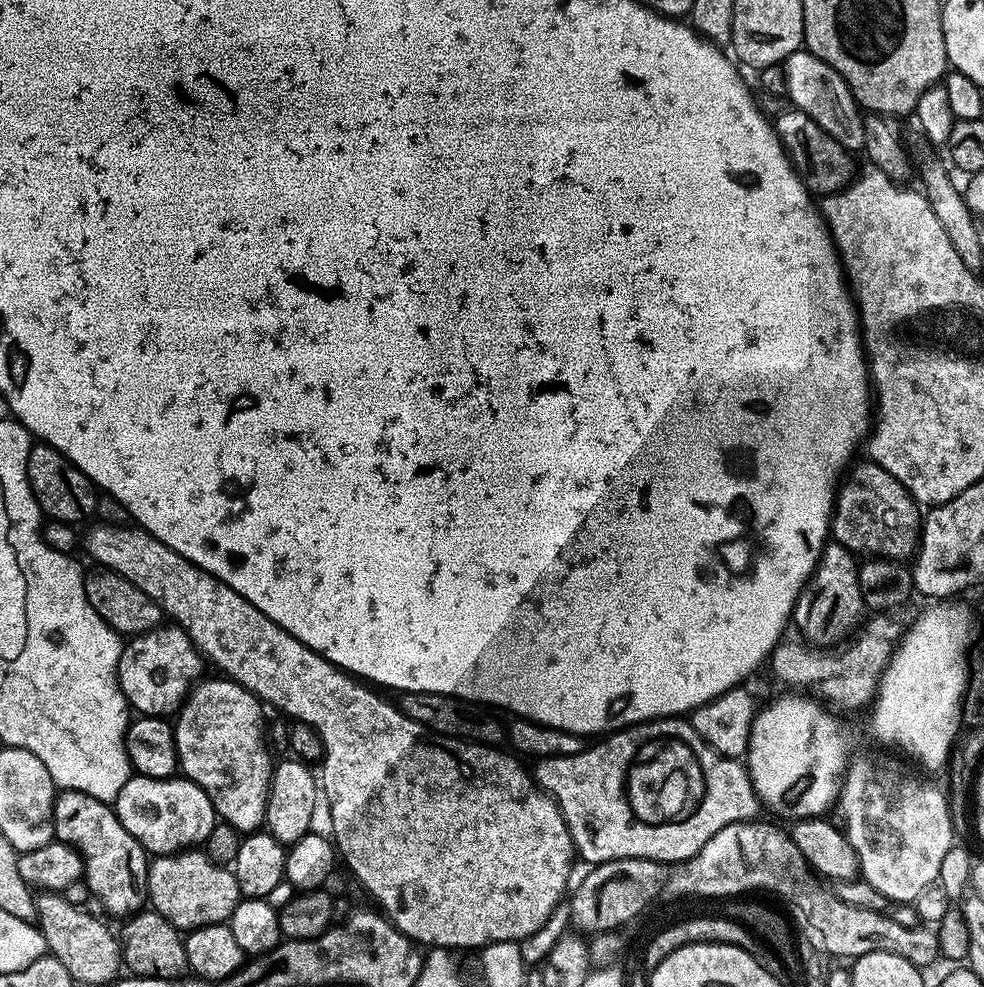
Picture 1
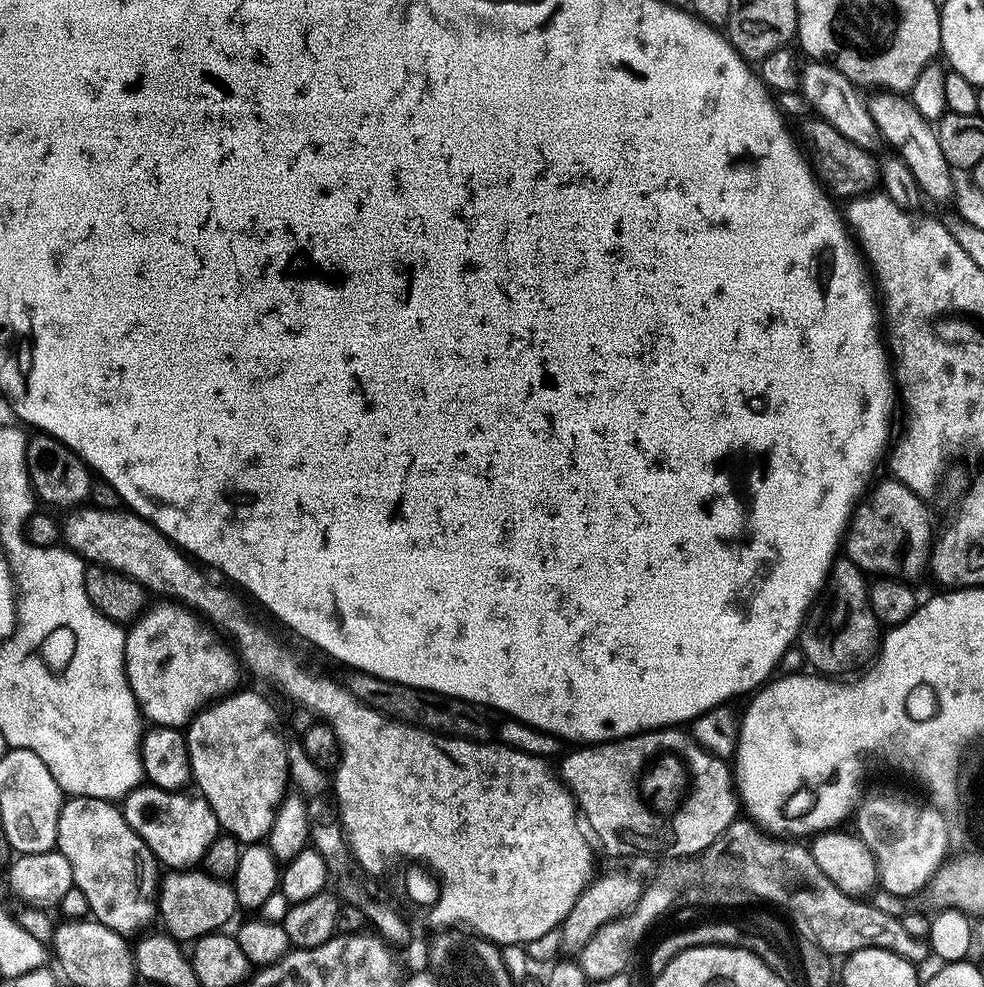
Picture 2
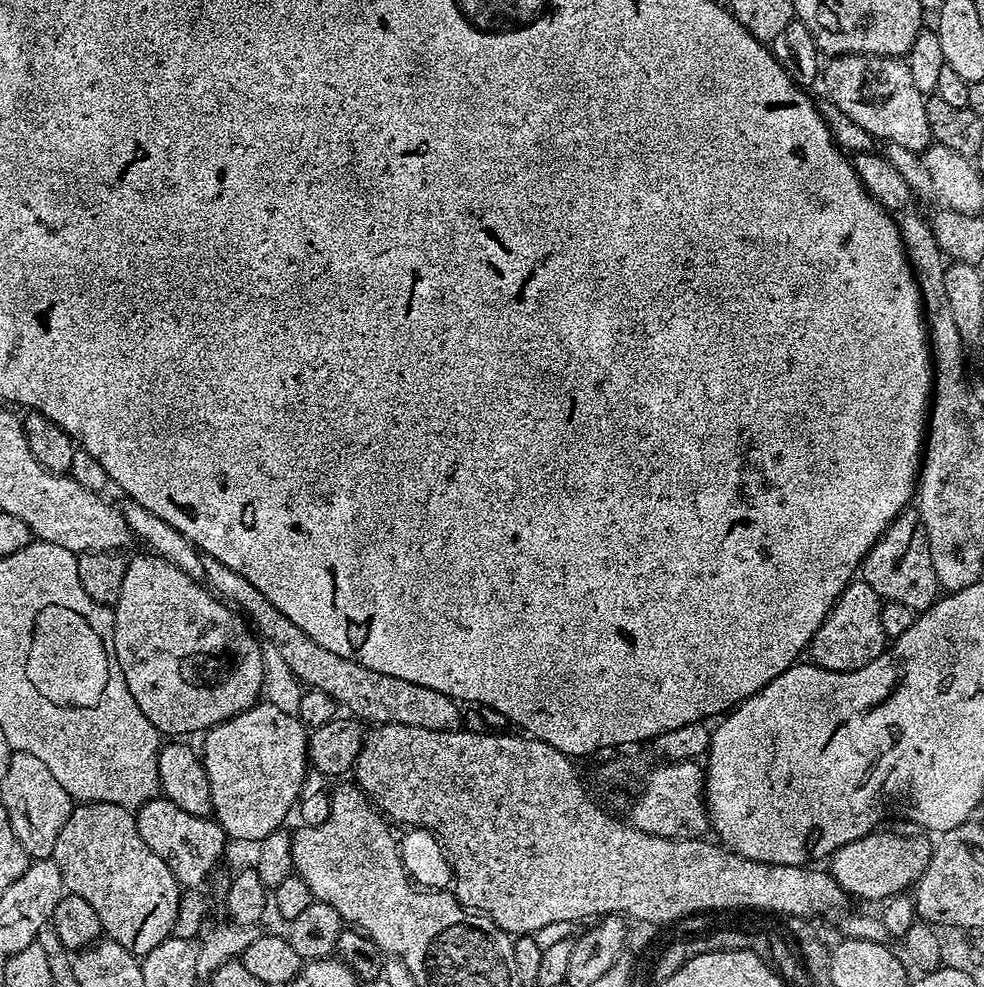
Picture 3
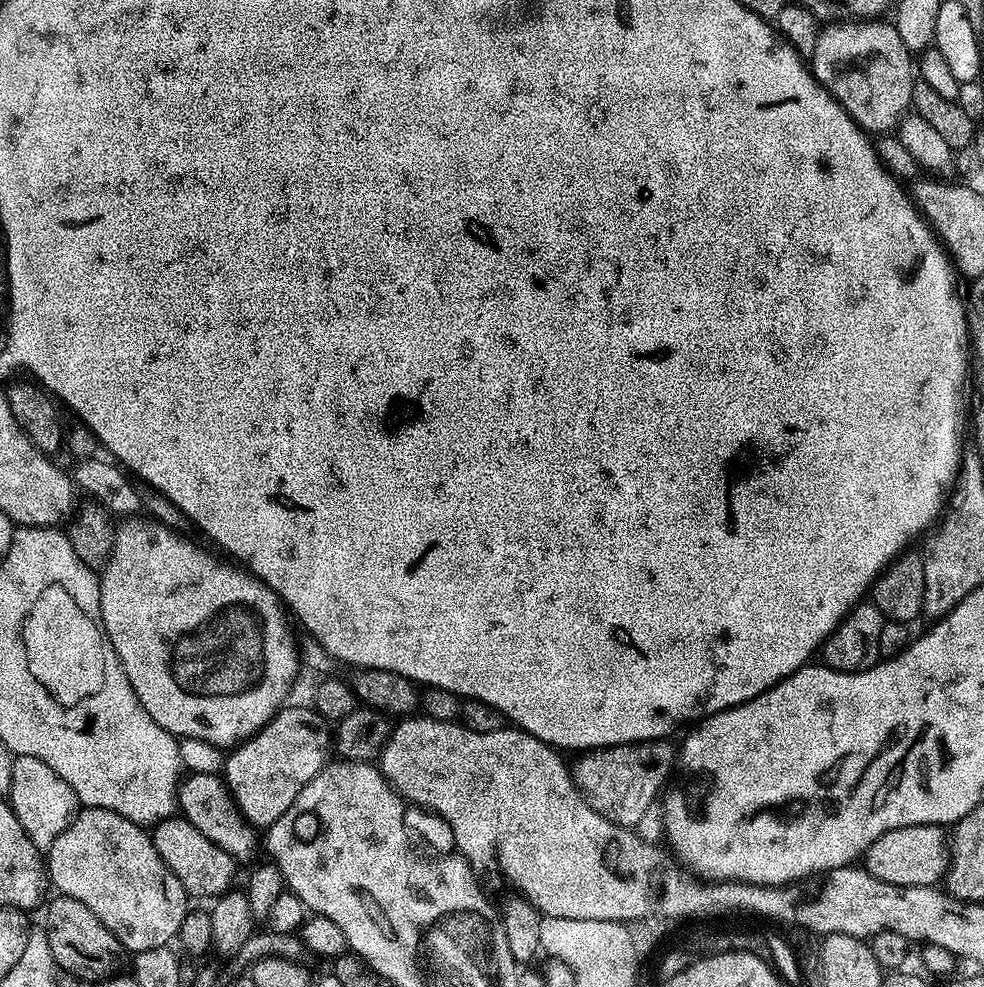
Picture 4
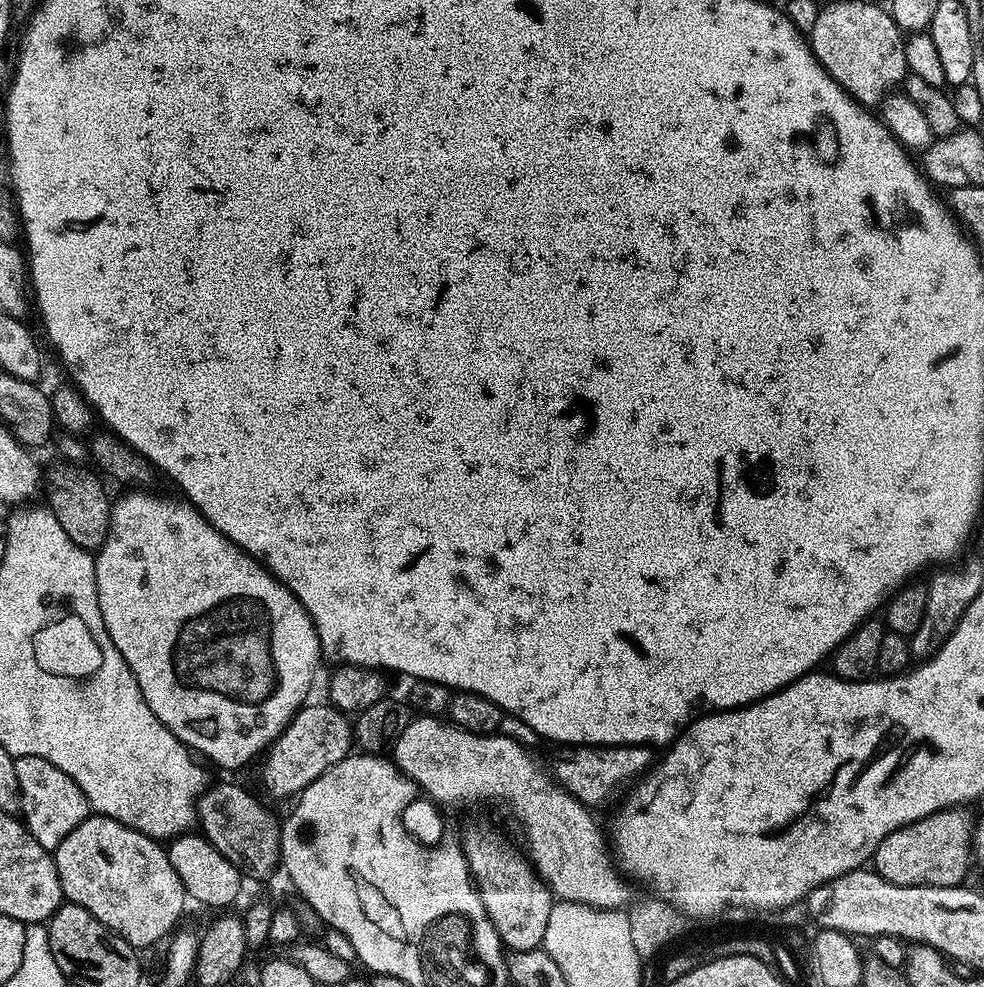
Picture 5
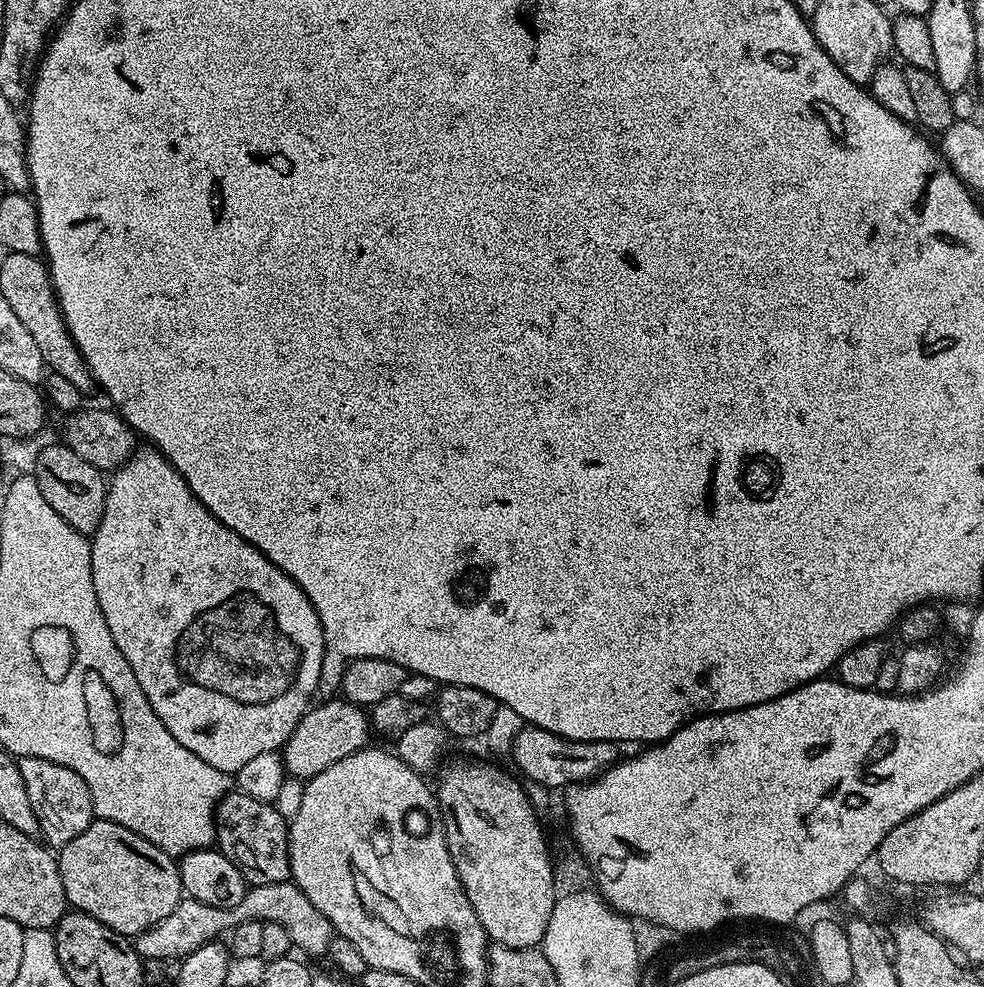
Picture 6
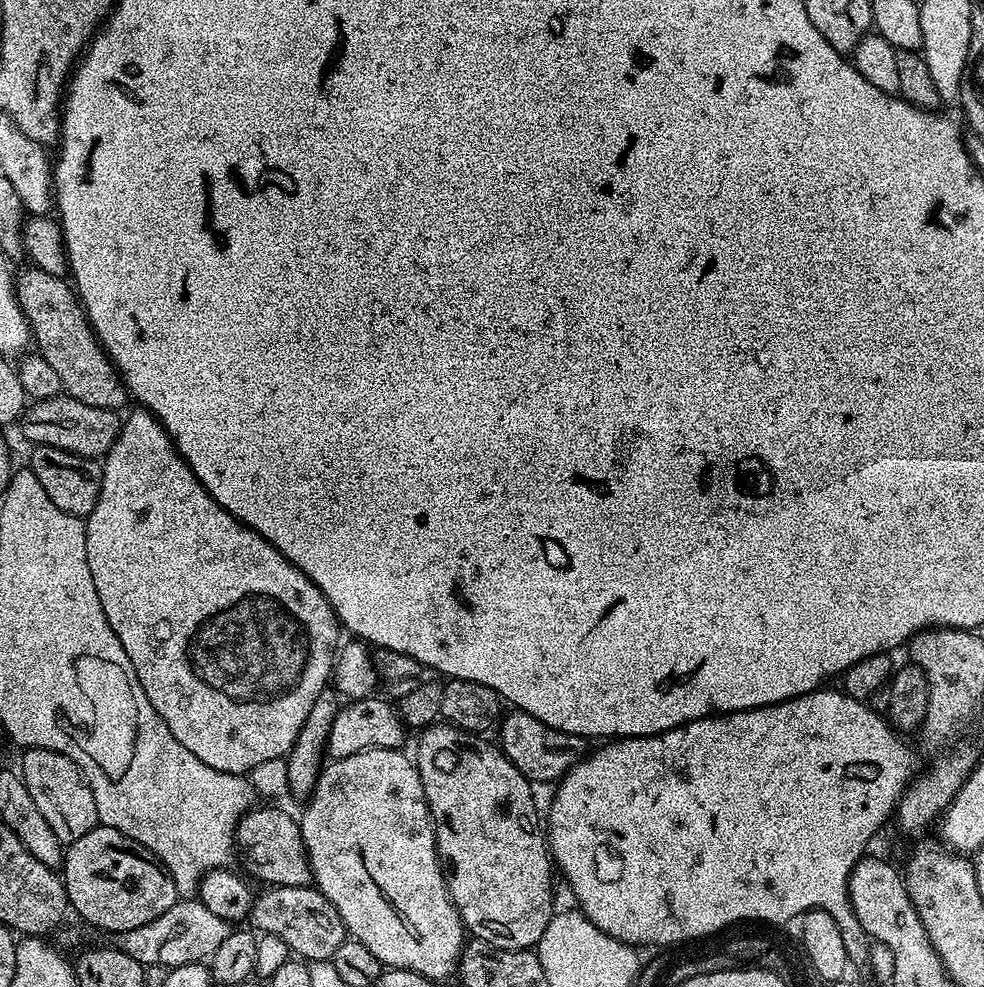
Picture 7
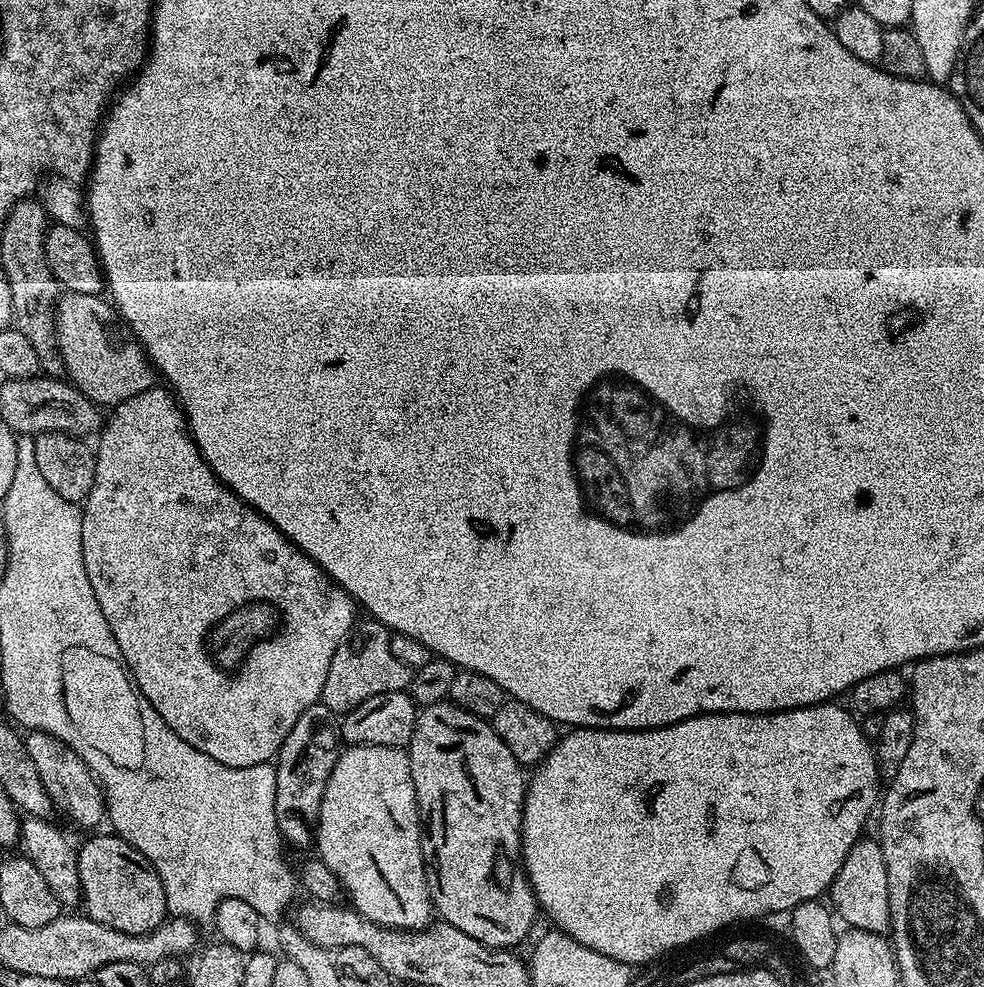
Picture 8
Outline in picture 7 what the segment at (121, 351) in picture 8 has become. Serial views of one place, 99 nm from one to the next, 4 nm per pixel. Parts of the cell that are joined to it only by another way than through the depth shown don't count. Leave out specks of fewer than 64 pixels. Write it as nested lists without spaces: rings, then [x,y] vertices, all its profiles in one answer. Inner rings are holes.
[[[28,266],[24,273],[15,277],[15,291],[22,314],[28,320],[35,351],[50,362],[67,395],[89,406],[113,410],[120,410],[124,403],[129,403],[130,393],[124,387],[116,365],[108,359],[108,353],[84,313],[84,305],[80,303],[75,287],[65,277]]]

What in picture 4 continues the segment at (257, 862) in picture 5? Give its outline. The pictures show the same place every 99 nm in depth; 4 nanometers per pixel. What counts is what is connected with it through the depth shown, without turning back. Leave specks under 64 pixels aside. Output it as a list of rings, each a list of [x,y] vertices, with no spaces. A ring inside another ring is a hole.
[[[192,772],[189,776],[187,773],[176,789],[176,803],[179,815],[191,822],[194,830],[202,830],[210,842],[222,846],[222,850],[226,850],[233,860],[243,862],[255,854],[257,829],[241,815],[227,784],[217,773],[216,776],[212,772]]]

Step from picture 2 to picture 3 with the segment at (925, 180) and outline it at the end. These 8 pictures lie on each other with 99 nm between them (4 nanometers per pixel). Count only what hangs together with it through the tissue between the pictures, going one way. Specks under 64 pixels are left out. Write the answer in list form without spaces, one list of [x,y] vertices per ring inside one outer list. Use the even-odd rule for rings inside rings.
[[[833,56],[823,65],[822,84],[828,87],[828,96],[832,104],[852,124],[857,124],[862,131],[884,144],[893,143],[904,146],[907,150],[923,153],[933,143],[932,134],[926,122],[925,93],[914,86],[907,63],[894,56]]]

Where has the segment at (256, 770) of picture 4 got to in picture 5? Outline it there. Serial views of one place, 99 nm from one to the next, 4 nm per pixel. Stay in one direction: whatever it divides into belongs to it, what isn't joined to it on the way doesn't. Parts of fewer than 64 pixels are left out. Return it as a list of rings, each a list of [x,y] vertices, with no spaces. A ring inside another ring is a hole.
[[[327,702],[312,703],[305,703],[301,707],[263,753],[260,780],[276,800],[299,796],[303,788],[314,782],[314,778],[321,776],[330,766],[342,762],[353,751],[354,728],[349,717]]]

